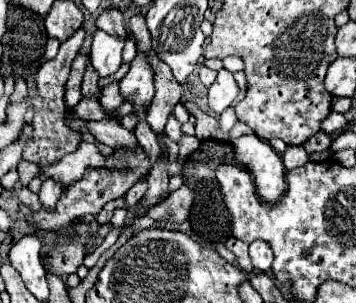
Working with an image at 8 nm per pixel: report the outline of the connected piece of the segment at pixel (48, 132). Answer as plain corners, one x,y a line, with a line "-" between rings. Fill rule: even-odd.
80,28
72,38
68,38
64,44
60,44
60,50
56,54
56,58
52,60
46,60
38,74
36,74
36,86
38,86
38,94
32,98
32,108
34,108
34,122
32,122
32,128
34,128
34,134
32,138
26,142
26,148
22,152
22,158
24,160
30,160
38,166
48,166
52,162
56,162
58,158
62,158
64,154
70,154
72,150
78,148
80,144
80,134
70,130
66,124
64,124
64,86
66,86
66,80
68,80
68,74
70,74
70,66
72,66
72,60
76,58
80,46
84,42
84,30

